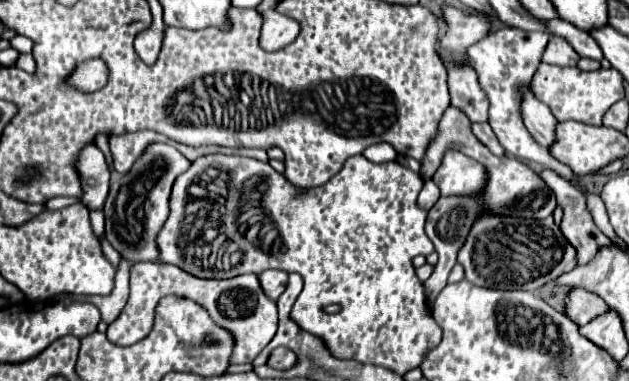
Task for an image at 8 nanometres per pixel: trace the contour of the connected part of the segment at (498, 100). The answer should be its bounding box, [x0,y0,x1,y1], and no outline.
[469,28,575,180]

